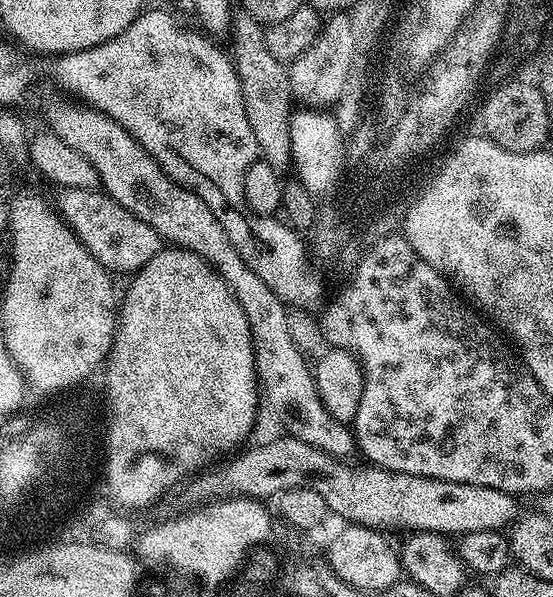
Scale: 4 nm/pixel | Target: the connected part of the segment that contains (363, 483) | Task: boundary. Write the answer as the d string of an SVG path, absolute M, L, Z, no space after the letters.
M283 437L272 438L261 446L249 445L240 452L245 454L237 453L232 456L237 458L230 459L225 466L217 470L208 468L191 475L183 483L185 500L192 502L188 504L211 504L229 496L268 500L271 494L272 497L279 496L290 488L314 488L314 492L326 500L329 511L335 517L337 514L345 518L345 523L370 526L381 532L393 532L396 529L403 532L428 530L431 534L445 536L503 531L511 527L518 517L517 495L507 494L498 488L395 474L371 464L351 466L351 461L330 456L302 440Z

